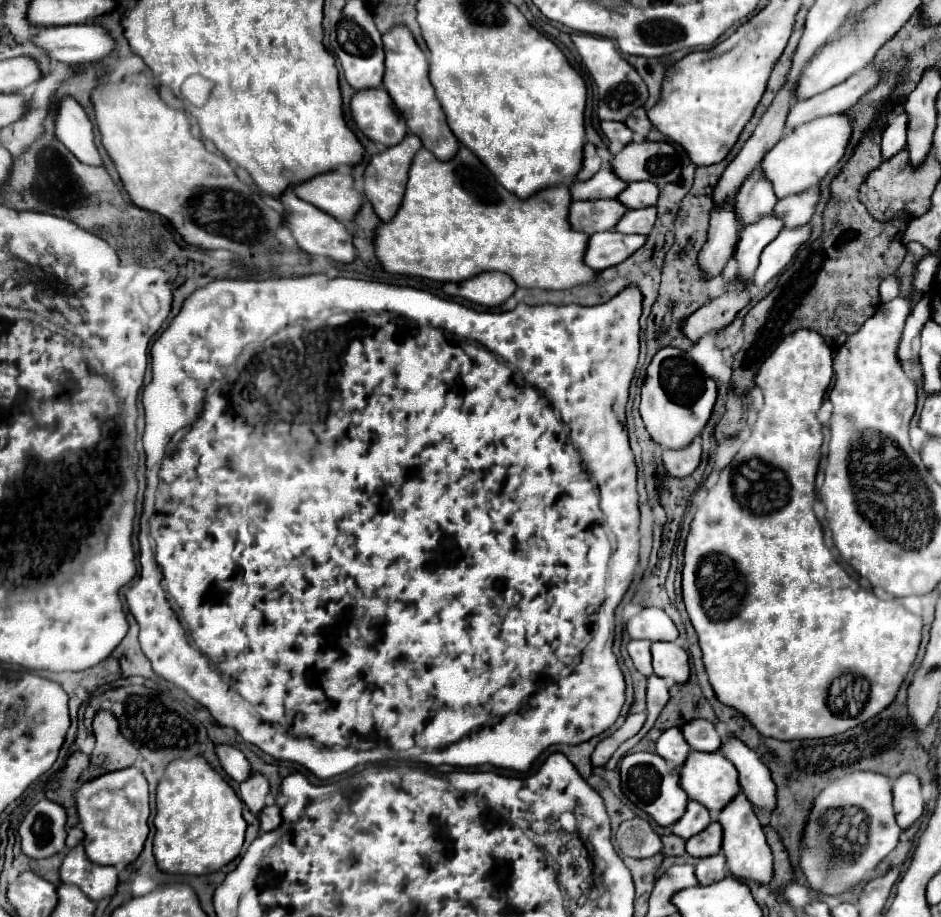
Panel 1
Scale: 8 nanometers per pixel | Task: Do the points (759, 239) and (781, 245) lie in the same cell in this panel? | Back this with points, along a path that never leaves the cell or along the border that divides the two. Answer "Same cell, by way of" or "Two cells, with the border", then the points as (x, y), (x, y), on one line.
Two cells, with the border (751, 280), (758, 269), (762, 252), (780, 234), (783, 227)

